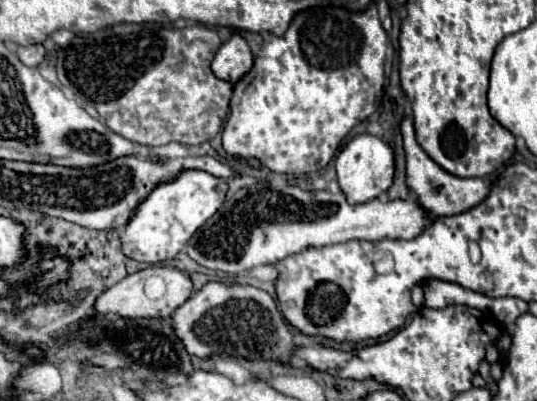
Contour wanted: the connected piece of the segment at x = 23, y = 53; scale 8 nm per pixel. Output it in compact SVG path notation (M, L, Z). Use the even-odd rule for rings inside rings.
M34 44L34 46L26 46L26 48L18 48L18 58L22 64L26 66L38 66L44 60L44 46L42 44Z

